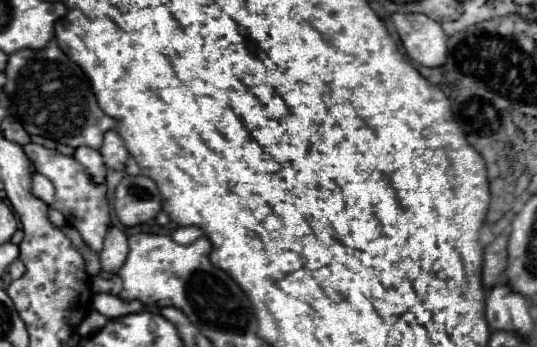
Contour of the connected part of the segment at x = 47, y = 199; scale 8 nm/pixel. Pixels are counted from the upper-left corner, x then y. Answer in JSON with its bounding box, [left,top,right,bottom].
[32,173,54,205]

